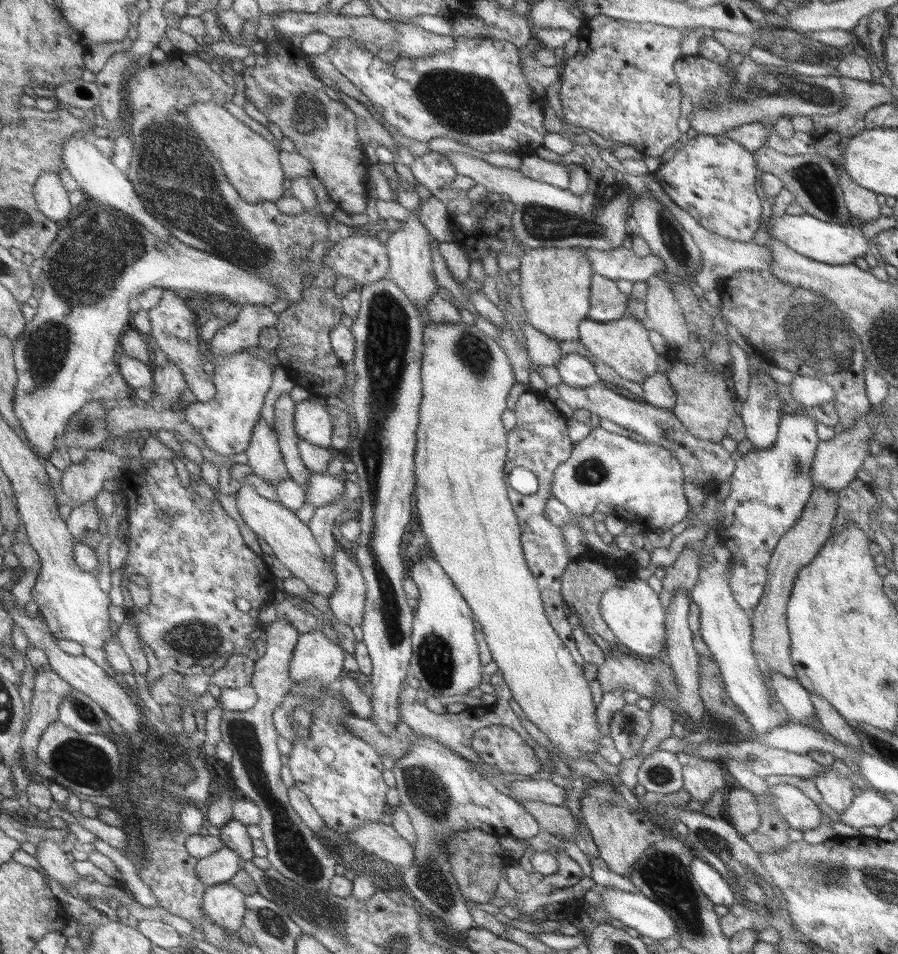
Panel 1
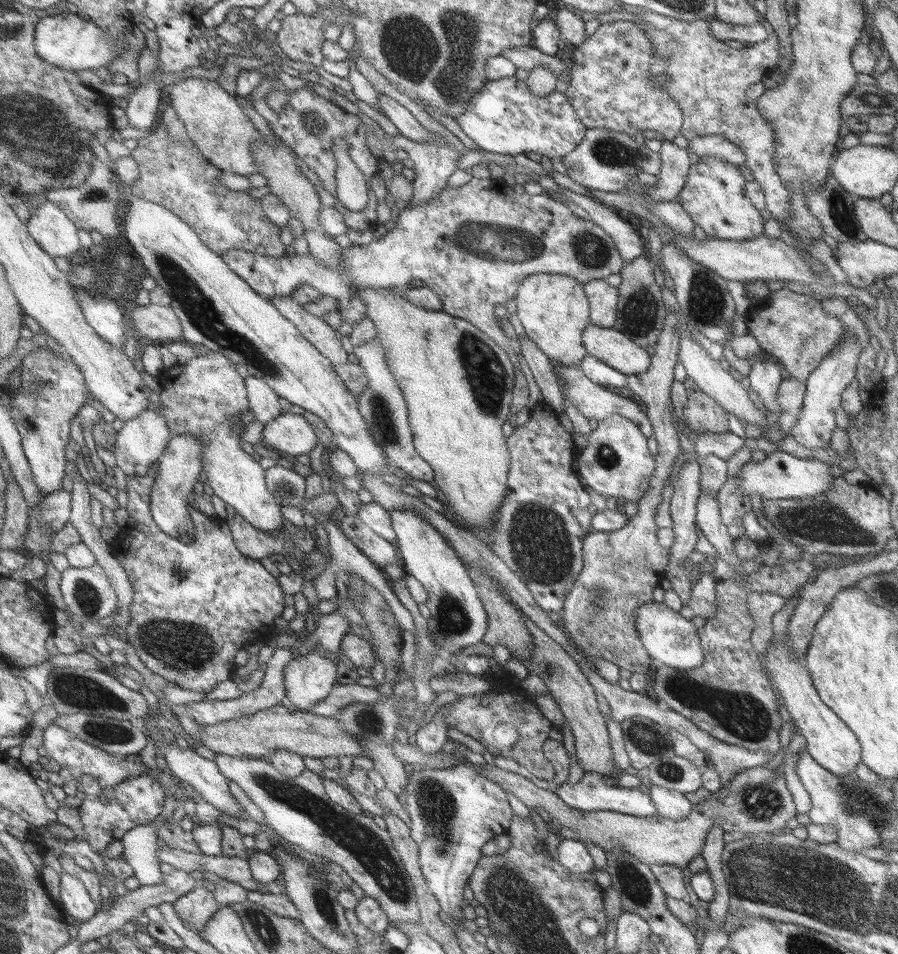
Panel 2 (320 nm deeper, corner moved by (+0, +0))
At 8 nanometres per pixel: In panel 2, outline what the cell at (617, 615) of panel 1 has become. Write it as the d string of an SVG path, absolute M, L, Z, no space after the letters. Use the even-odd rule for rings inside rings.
M663 602L642 604L634 612L634 627L653 664L679 671L701 666L703 653L696 628L690 620L669 609Z

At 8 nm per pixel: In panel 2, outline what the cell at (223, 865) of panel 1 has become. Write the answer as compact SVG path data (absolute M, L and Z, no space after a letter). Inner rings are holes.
M199 887L179 898L174 906L183 923L201 936L203 936L207 923L211 921L213 915L220 908L220 904L215 900L213 893L203 887Z

